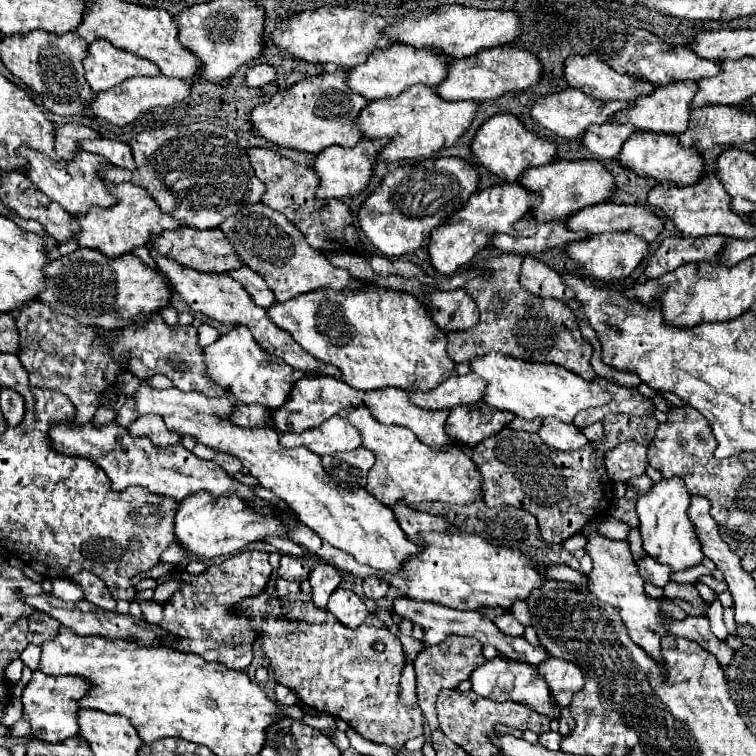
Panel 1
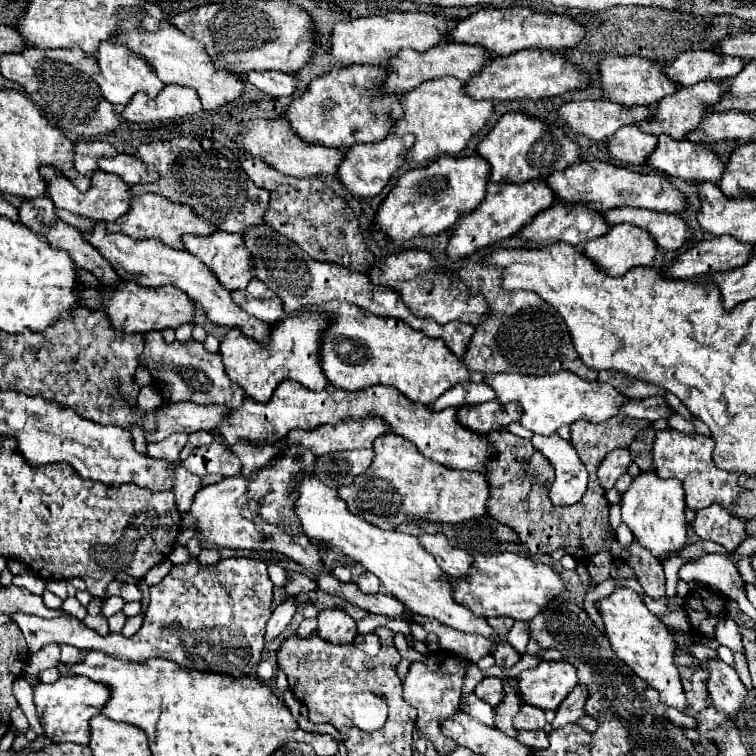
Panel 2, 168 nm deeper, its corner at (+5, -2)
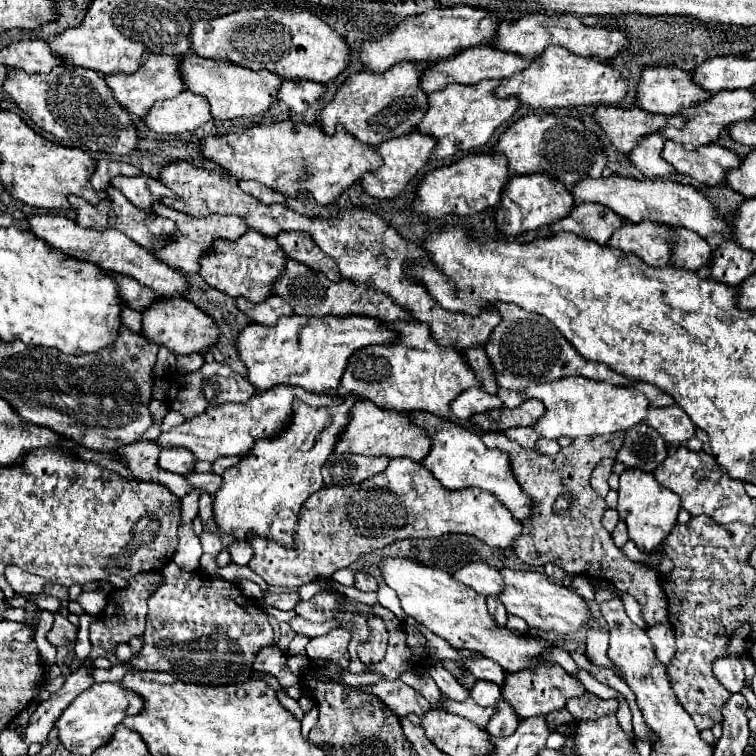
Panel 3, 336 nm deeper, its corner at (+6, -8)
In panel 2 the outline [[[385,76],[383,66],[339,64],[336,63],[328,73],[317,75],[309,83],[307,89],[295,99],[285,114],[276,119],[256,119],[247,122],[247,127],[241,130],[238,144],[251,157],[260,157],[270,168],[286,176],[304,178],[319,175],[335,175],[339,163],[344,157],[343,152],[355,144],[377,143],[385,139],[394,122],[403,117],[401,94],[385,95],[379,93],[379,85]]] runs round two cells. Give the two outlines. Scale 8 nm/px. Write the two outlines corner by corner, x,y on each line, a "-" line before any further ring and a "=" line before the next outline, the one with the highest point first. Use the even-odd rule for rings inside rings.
336,63
331,71
312,79
304,93
286,108
283,119
306,143
345,151
358,143
382,141
394,122
403,117
401,94
378,92
384,76
383,66
=
283,116
276,119
256,119
247,122
247,127
241,130
238,144
251,157
260,157
270,168
286,176
304,178
319,175
335,175
339,163
344,157
343,150
325,147
322,144
306,143
292,131

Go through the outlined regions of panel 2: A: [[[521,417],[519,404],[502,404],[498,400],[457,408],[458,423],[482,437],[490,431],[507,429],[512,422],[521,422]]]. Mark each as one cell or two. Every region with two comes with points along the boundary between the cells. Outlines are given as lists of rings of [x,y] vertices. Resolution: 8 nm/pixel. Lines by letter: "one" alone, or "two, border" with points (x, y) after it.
A: one

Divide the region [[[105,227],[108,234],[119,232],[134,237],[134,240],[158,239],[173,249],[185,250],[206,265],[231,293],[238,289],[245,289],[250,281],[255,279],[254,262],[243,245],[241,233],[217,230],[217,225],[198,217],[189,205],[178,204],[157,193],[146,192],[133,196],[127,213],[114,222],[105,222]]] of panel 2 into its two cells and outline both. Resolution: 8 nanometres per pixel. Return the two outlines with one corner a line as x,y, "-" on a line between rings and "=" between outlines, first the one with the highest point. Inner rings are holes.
152,192
133,196
127,213
118,217
114,222
105,222
105,227
108,234
119,232
134,237
134,240
141,238
158,239
165,245
178,250
184,250
182,239
186,234
207,236
217,232
217,225
198,217
189,205
178,204
=
217,230
207,236
186,234
183,236
182,244
184,250
198,258
203,265
206,265
218,281
231,293
238,289
245,289
250,281
255,279
254,262
249,251
243,245
241,233
228,233
227,231

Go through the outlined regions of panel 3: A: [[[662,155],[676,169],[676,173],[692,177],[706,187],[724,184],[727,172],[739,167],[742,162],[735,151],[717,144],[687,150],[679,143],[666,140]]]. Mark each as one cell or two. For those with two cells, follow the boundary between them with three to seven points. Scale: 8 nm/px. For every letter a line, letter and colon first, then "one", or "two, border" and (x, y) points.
A: one

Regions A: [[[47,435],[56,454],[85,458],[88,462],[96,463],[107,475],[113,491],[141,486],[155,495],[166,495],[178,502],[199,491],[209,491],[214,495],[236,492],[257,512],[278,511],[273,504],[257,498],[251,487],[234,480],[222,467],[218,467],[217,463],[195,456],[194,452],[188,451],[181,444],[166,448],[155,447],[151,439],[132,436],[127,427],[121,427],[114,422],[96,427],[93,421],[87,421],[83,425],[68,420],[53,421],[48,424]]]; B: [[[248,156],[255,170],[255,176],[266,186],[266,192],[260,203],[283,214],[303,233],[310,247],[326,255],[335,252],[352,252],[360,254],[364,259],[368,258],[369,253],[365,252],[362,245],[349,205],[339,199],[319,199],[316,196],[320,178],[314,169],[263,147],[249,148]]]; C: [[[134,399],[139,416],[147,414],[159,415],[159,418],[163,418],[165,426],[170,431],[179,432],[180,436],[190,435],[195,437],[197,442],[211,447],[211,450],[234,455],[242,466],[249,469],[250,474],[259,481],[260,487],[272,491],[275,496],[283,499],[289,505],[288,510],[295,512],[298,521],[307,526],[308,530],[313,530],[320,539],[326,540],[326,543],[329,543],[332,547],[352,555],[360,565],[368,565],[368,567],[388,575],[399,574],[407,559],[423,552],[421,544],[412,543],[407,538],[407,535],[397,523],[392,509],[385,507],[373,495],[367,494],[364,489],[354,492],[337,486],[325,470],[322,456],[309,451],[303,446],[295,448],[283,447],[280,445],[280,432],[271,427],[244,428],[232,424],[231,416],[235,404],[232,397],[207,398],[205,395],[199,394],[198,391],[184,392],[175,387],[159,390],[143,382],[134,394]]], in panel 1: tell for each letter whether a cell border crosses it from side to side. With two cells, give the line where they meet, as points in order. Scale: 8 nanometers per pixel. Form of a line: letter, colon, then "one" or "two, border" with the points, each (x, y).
A: one
B: one
C: one

